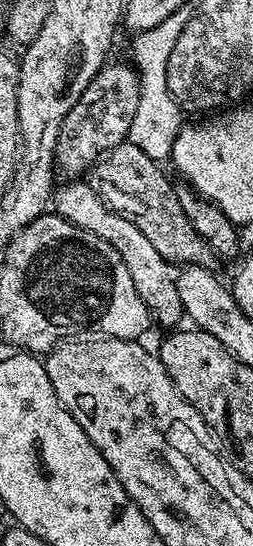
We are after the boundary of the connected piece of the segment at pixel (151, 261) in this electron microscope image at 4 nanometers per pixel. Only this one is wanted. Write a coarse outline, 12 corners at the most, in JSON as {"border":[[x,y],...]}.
{"border":[[87,183],[56,186],[53,211],[117,253],[158,322],[185,312],[172,264]]}

